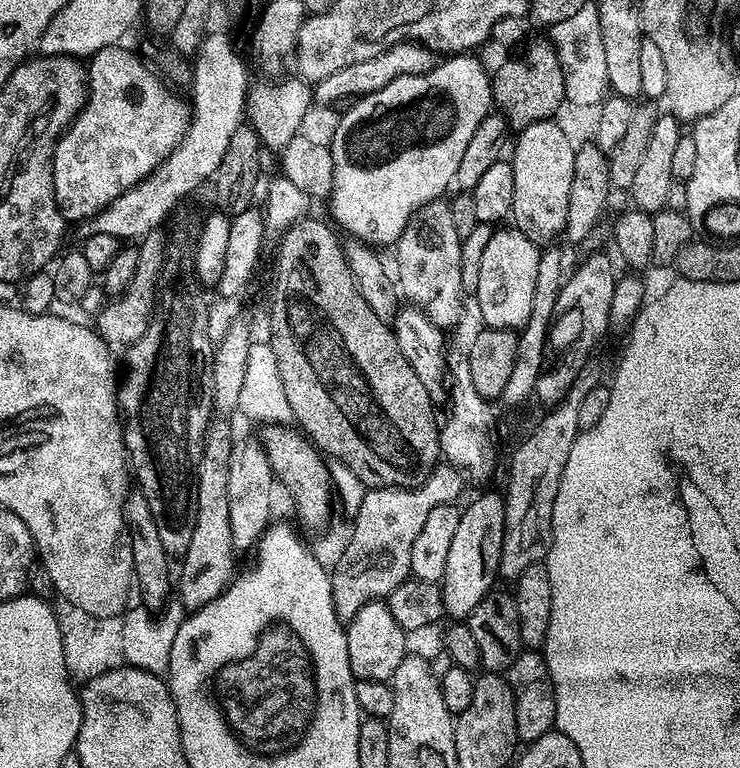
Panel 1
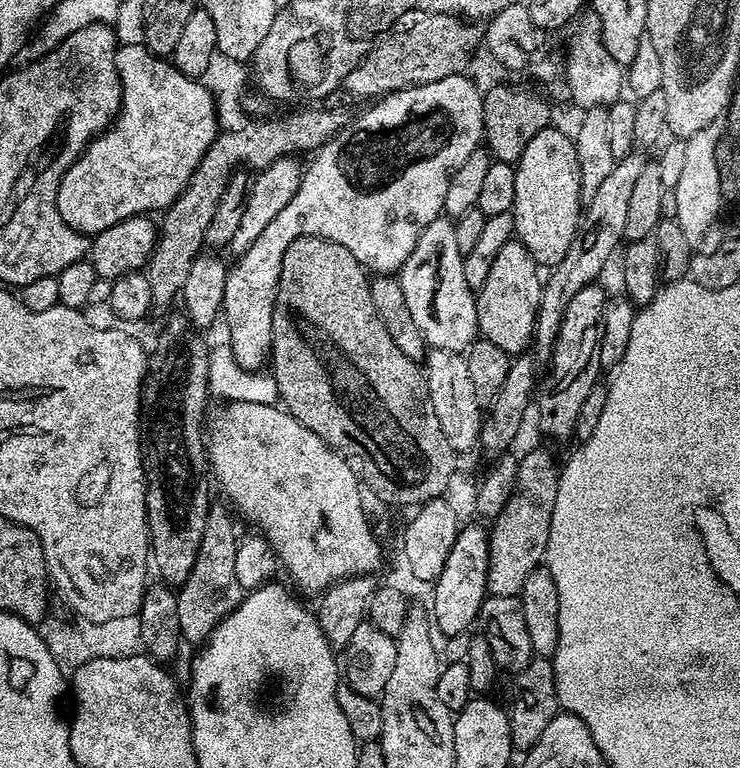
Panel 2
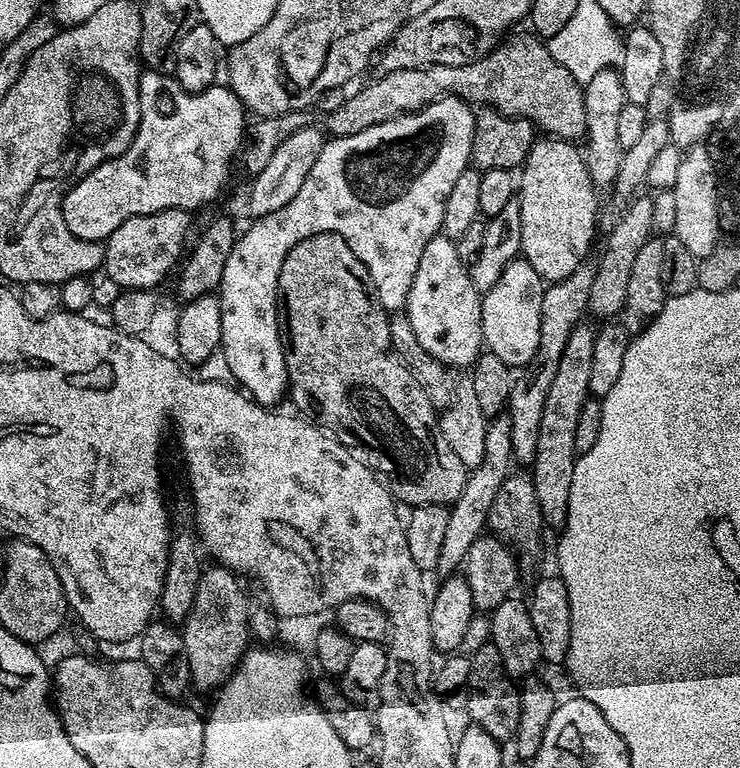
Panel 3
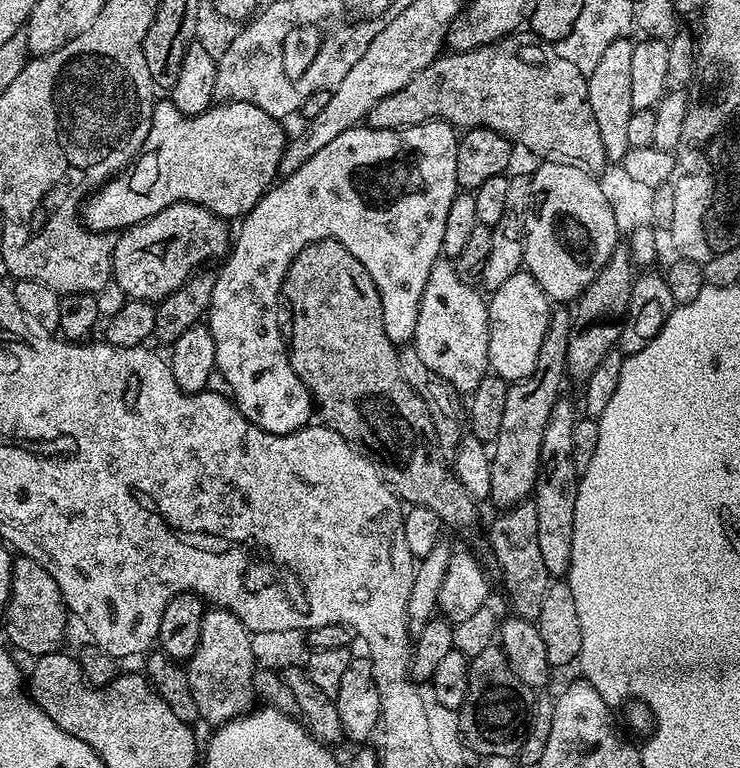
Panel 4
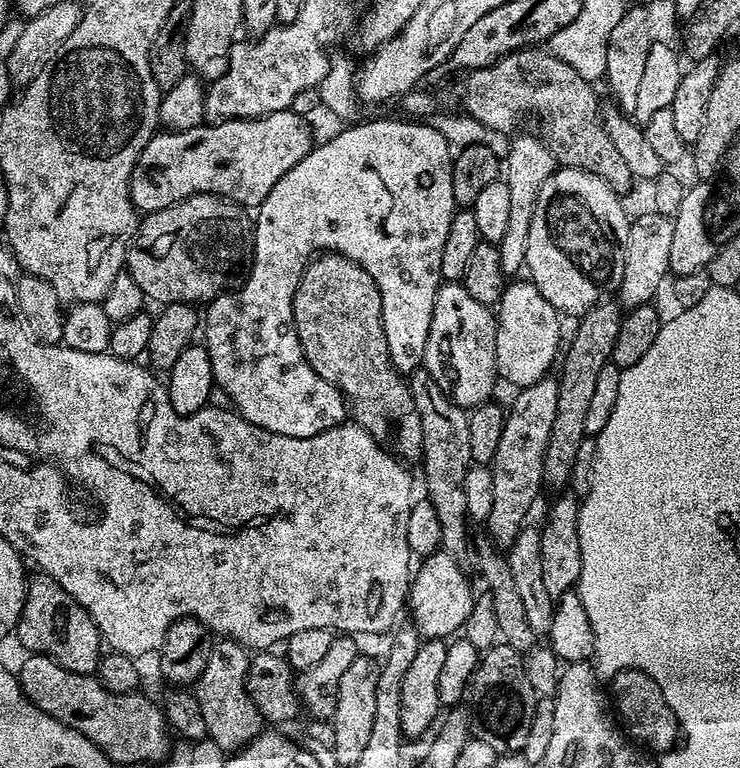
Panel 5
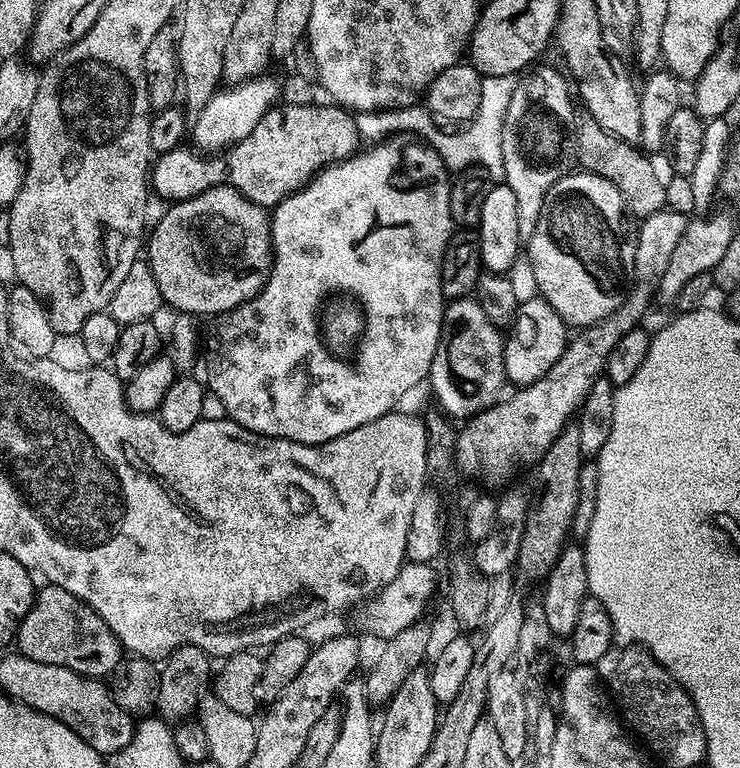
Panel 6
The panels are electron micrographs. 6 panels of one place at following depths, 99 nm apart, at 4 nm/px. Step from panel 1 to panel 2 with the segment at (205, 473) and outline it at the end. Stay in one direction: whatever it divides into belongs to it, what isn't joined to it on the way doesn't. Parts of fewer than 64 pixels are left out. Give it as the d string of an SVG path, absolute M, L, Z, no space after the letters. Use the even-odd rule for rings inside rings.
M213 503L209 507L206 530L202 530L202 542L198 546L198 558L194 558L194 568L190 570L190 578L186 578L186 582L180 585L176 592L181 637L187 643L189 640L190 643L196 644L195 646L203 645L210 633L239 606L246 595L246 591L238 584L238 577L235 574L235 552L238 543L235 522L237 521L230 515L229 509L223 503L220 504Z

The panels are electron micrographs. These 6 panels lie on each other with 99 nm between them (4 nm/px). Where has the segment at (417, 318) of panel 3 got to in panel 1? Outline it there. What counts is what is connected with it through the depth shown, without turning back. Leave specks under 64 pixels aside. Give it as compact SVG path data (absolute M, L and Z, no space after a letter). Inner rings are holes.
M441 198L438 200L431 200L426 206L422 206L415 212L414 215L410 218L410 222L402 230L400 239L396 241L394 245L394 251L396 251L396 268L394 264L394 272L398 277L398 288L402 293L403 299L407 301L411 307L418 308L420 312L427 318L427 320L432 323L434 326L440 328L441 330L449 330L460 320L460 315L464 312L464 299L466 299L466 293L464 287L462 286L462 254L460 253L460 242L461 238L458 234L458 230L454 230L454 218L452 217L452 210L447 199Z

